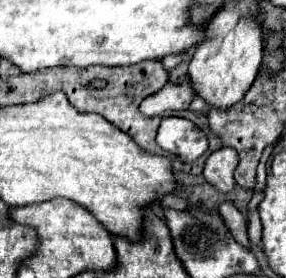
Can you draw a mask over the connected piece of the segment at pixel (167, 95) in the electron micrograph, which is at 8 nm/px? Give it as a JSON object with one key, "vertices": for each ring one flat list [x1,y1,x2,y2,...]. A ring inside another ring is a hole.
{"vertices":[[191,81,185,83,167,83,163,89,157,93,145,97,141,103,141,113,153,117,153,115,163,115,165,111,177,111,177,109,189,109,193,97,197,91,193,89]]}

